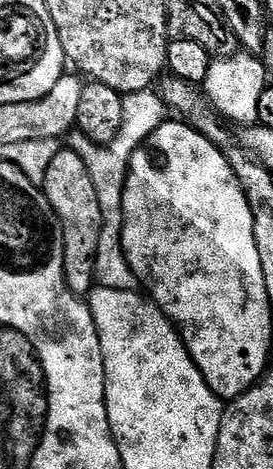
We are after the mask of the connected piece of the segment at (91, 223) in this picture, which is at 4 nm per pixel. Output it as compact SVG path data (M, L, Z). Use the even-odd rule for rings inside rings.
M60 148L42 174L40 189L52 214L54 210L53 217L60 231L62 274L66 277L66 286L73 294L89 295L95 285L94 257L98 255L98 236L102 221L96 188L94 181L90 179L90 170L75 150Z

